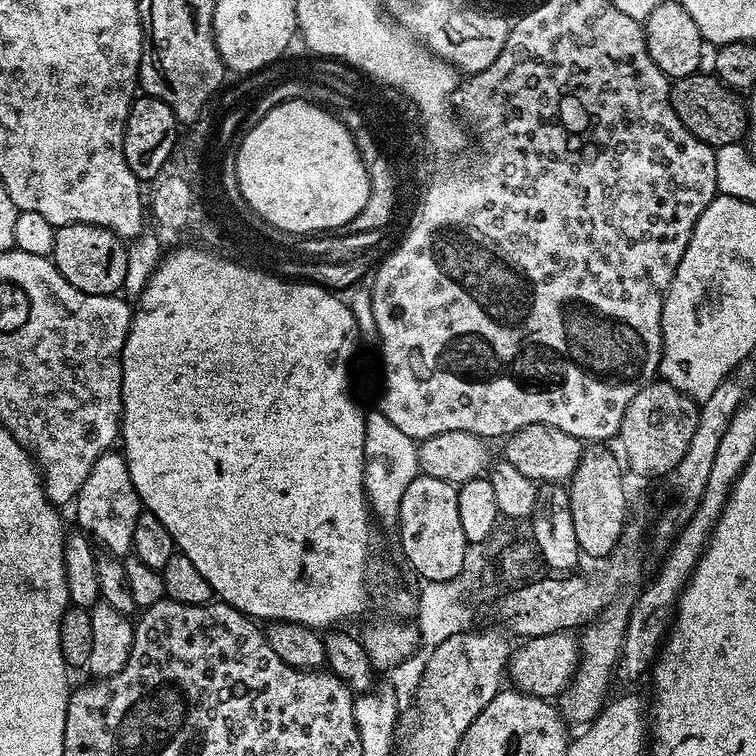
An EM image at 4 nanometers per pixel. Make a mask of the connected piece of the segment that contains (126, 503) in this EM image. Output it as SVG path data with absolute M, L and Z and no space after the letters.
M119 451L104 452L98 462L94 462L90 474L86 474L86 482L82 482L82 490L78 490L75 508L79 531L91 537L99 547L101 544L107 555L124 558L132 552L134 525L138 522L142 505L138 490L134 490L128 463Z

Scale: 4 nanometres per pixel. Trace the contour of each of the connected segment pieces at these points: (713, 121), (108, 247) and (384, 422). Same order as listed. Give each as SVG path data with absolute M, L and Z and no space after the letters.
M697 74L681 80L672 80L672 105L674 114L702 142L706 142L713 150L727 146L728 143L741 143L747 134L747 110L743 99L740 100L735 91L727 88L717 80L715 75Z
M67 224L57 228L51 261L56 269L82 294L114 296L123 289L126 282L126 262L128 249L125 241L109 228L99 228L93 224Z
M372 410L364 417L366 426L366 442L364 443L364 495L368 497L369 505L375 519L384 524L395 525L400 519L402 494L410 487L410 482L421 475L418 444L402 434L386 414Z

